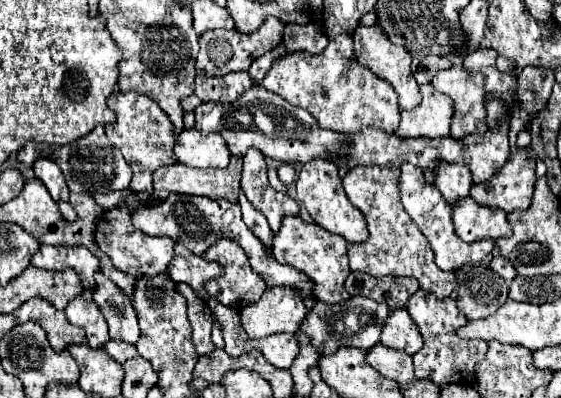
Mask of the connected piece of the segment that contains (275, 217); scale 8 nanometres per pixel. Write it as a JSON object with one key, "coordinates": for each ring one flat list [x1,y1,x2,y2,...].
{"coordinates":[[248,149,248,153,244,155,240,187,246,199,252,203,252,207,266,215,270,229,276,233,282,217,298,215,298,203,290,195,274,191,272,185,268,183,266,173,268,173,266,157,262,157,258,149]]}

